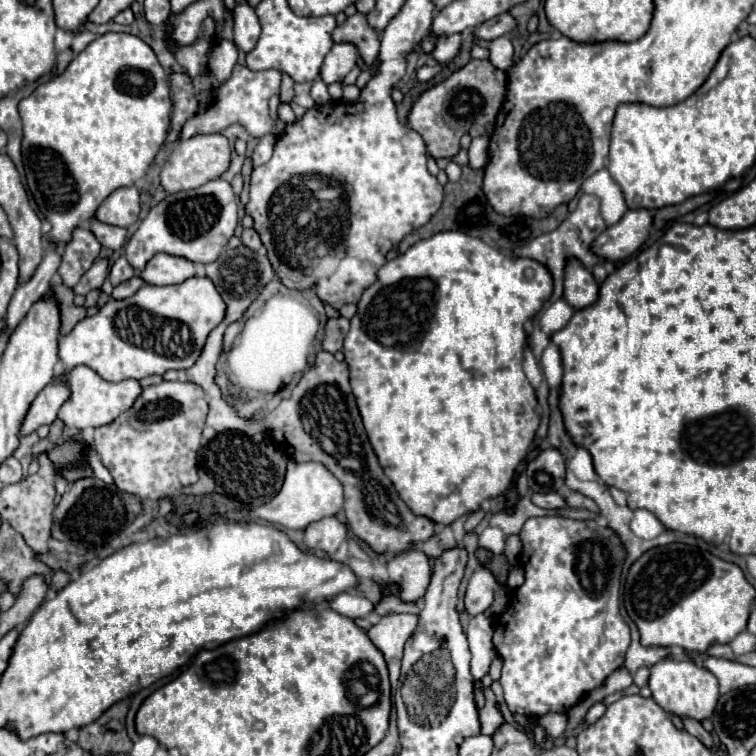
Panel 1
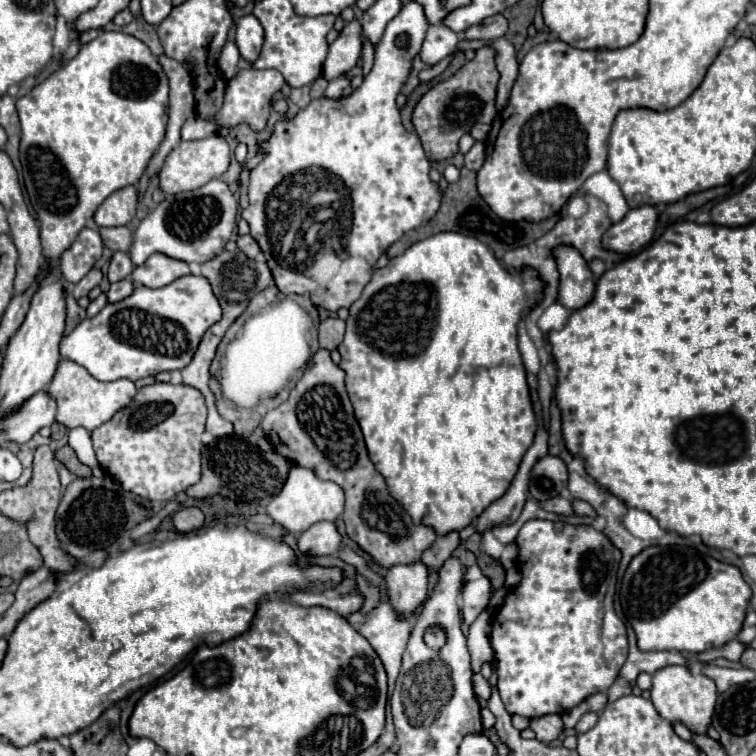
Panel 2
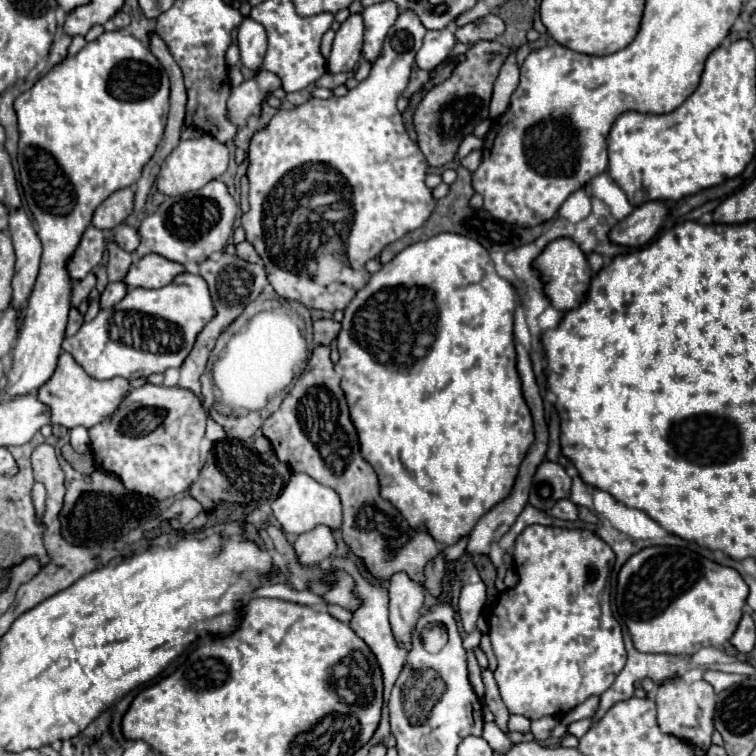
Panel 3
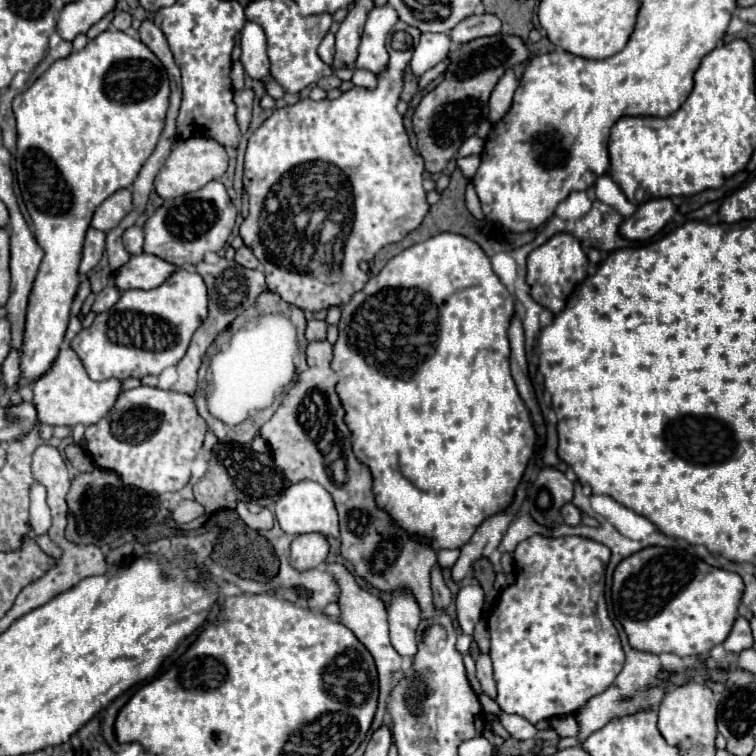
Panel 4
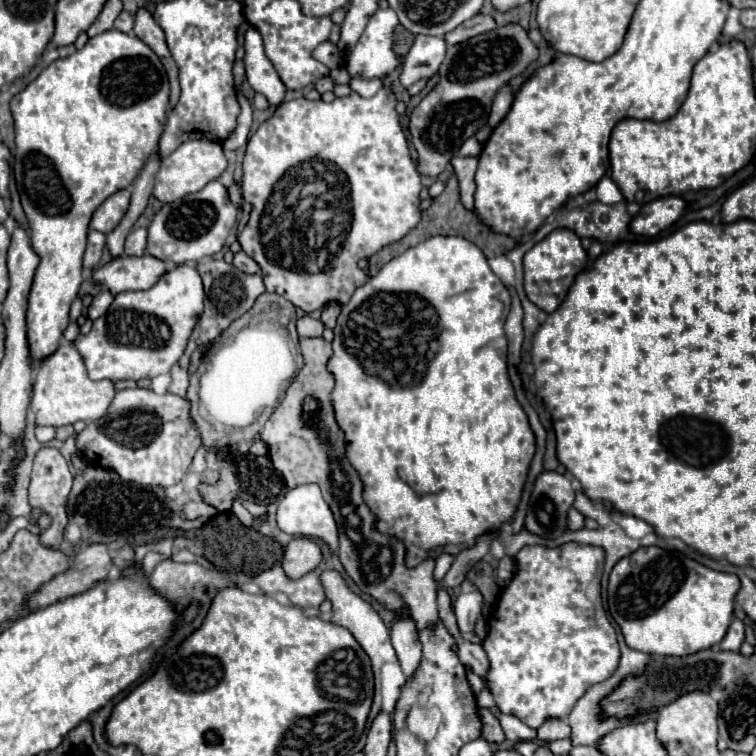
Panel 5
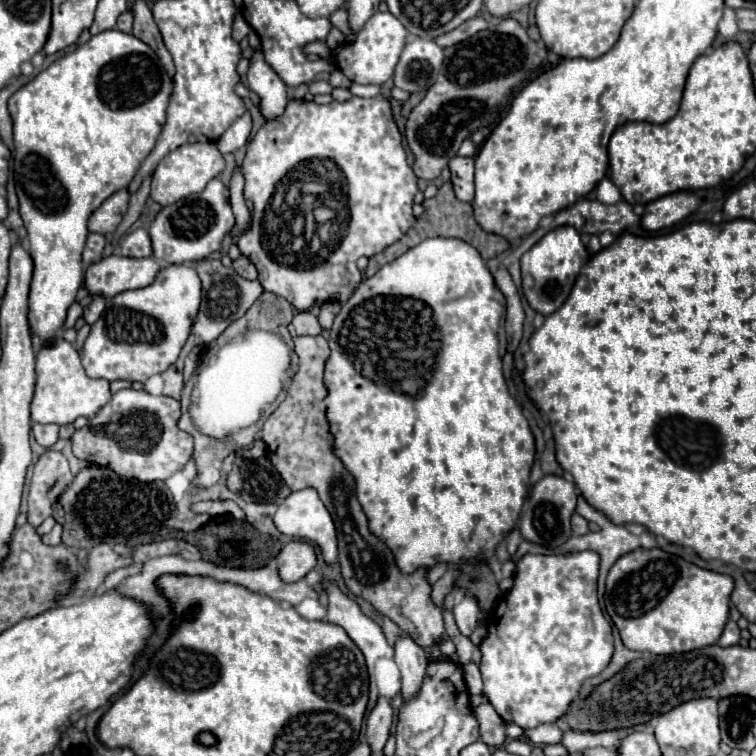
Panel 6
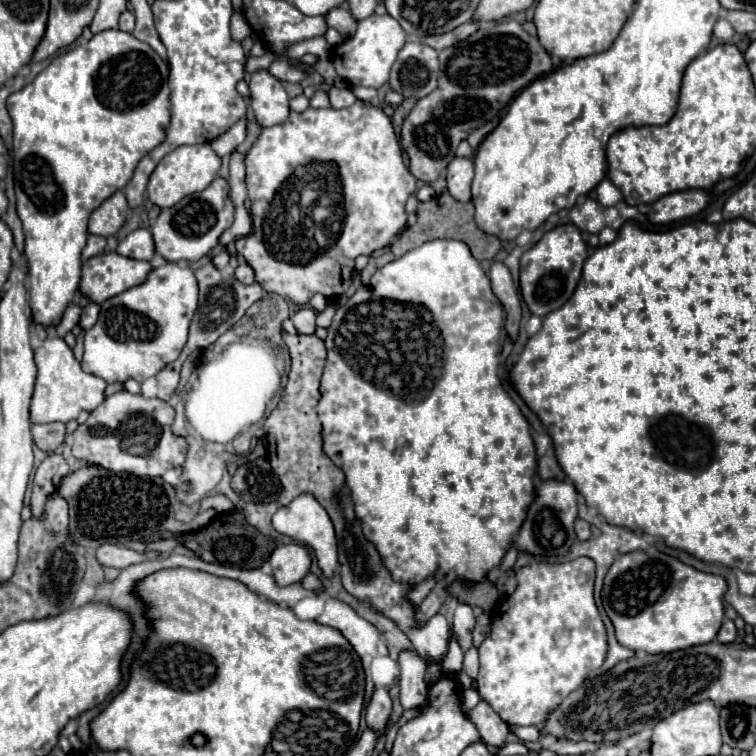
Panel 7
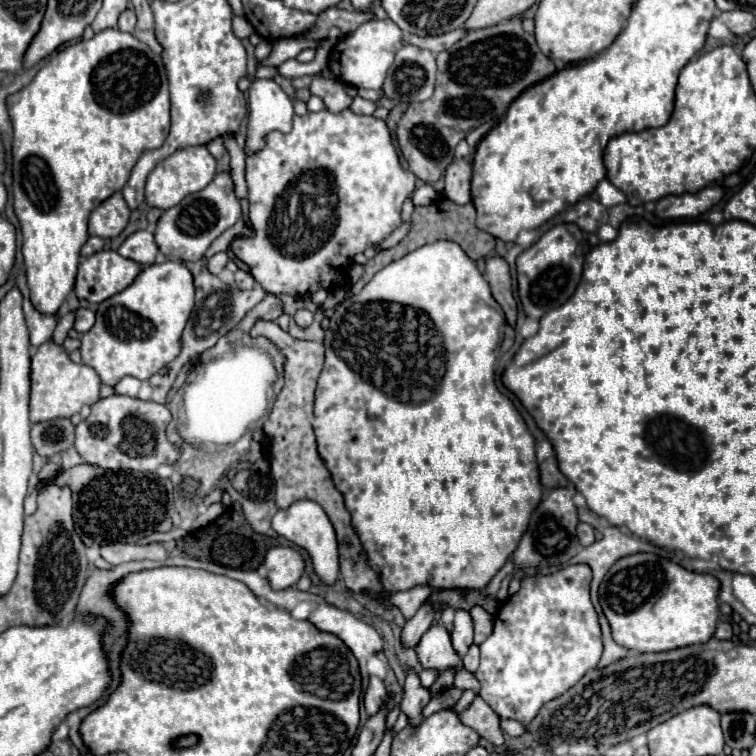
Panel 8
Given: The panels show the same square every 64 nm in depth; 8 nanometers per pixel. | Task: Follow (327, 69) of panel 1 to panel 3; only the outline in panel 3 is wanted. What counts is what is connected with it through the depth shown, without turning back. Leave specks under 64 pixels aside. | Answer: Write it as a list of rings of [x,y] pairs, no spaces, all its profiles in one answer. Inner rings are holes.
[[[360,12],[350,14],[348,20],[342,22],[340,30],[336,32],[332,52],[328,58],[328,72],[336,74],[356,68],[362,50],[362,32],[364,32],[364,22]]]

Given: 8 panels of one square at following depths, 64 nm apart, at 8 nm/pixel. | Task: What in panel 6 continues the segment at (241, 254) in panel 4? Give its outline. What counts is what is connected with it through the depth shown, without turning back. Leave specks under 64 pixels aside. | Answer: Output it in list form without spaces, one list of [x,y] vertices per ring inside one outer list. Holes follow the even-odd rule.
[[[240,256],[236,262],[234,262],[234,270],[240,274],[240,276],[244,276],[246,280],[256,280],[256,268],[254,268],[254,264],[246,258],[246,256]]]

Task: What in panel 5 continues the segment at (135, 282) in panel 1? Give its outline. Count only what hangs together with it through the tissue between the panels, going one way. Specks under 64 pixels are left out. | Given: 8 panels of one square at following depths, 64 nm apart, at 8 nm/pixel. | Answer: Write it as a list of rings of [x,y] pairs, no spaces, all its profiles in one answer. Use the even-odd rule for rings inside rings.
[[[102,290],[98,296],[94,296],[94,300],[92,300],[90,308],[88,308],[88,318],[90,320],[100,318],[108,310],[108,306],[112,304],[112,300],[114,300],[114,296],[108,290]]]

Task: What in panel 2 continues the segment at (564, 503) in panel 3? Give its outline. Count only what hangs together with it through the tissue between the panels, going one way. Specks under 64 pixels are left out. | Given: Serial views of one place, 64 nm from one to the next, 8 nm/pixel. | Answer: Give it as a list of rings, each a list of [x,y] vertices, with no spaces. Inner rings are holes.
[[[556,496],[548,502],[542,502],[542,506],[548,510],[548,512],[554,512],[554,514],[560,514],[560,516],[572,516],[574,510],[572,510],[572,502],[568,498],[562,498],[562,496]]]

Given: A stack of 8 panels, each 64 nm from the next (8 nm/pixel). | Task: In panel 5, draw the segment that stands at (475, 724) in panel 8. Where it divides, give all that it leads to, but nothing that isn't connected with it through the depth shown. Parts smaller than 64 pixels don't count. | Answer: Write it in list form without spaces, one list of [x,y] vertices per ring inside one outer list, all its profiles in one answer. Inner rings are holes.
[[[478,708],[478,714],[482,720],[482,738],[488,740],[490,744],[502,744],[504,730],[502,730],[498,718],[494,716],[494,712],[490,708]]]

